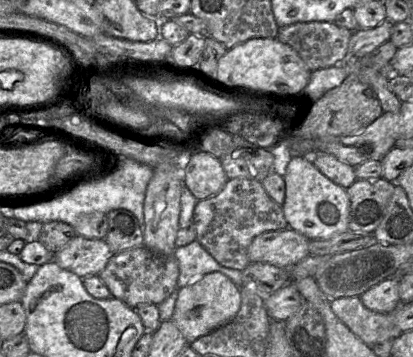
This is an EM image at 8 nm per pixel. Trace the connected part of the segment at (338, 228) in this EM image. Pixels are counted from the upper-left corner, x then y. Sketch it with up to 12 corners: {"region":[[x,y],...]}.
{"region":[[309,157],[283,175],[288,228],[311,240],[348,231],[347,190]]}

